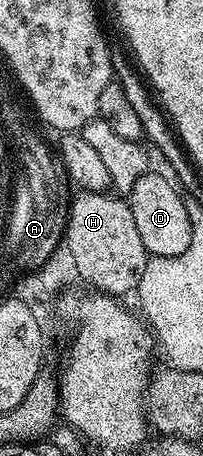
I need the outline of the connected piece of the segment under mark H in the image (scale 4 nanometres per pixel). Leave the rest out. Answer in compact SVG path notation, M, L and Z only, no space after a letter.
M93 190L77 193L68 207L66 231L67 257L76 265L77 275L89 282L93 291L124 296L137 289L150 260L138 236L134 214L123 197L112 192L99 194Z

